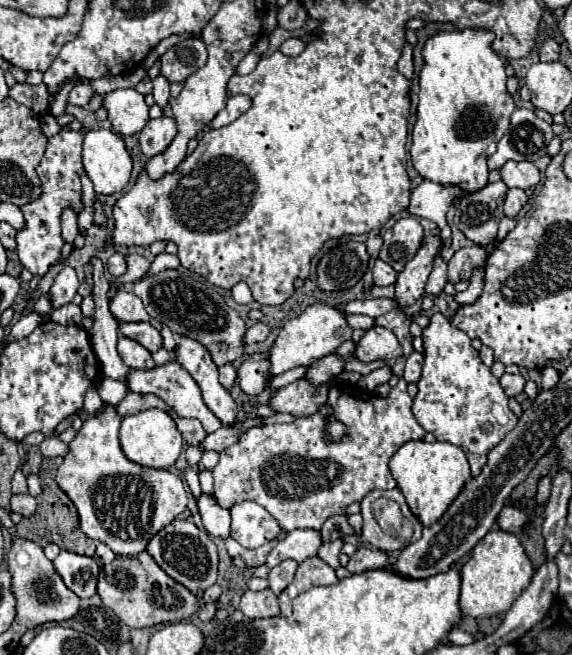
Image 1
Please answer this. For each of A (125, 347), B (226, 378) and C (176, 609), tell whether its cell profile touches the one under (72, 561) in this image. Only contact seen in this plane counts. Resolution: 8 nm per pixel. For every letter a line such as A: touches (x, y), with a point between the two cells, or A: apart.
A: apart
B: apart
C: touches (97, 580)

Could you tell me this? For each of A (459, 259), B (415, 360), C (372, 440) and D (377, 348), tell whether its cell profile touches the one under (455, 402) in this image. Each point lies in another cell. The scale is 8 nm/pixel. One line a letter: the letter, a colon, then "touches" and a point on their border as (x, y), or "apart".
A: apart
B: touches (422, 368)
C: touches (416, 417)
D: apart

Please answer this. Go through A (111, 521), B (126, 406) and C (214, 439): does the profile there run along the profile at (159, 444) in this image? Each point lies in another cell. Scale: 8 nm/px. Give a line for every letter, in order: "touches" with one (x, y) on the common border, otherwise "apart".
A: touches (128, 458)
B: touches (144, 410)
C: apart

